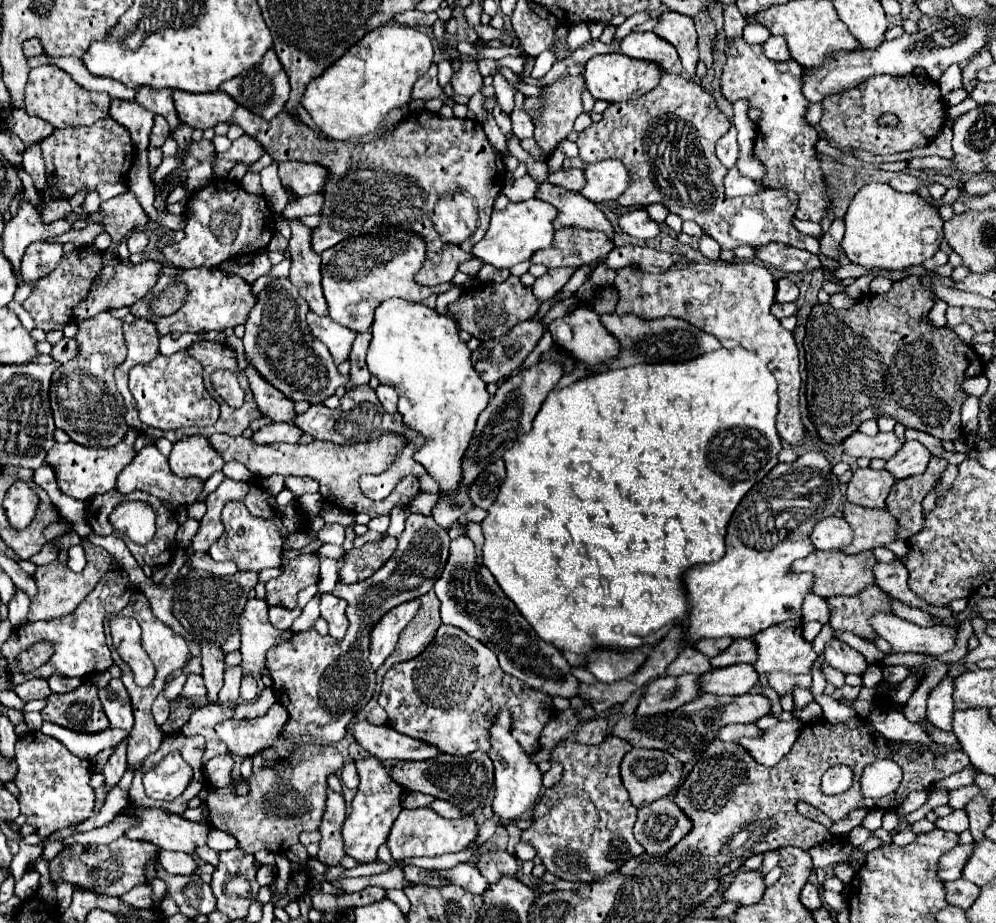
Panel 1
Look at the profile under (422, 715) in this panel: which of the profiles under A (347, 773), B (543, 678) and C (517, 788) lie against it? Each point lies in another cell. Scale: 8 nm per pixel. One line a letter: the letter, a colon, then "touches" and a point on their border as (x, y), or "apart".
A: apart
B: touches (498, 659)
C: touches (510, 732)

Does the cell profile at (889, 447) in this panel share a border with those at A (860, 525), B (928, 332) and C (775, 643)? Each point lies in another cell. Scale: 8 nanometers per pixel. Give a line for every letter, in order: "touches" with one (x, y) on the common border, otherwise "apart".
A: apart
B: touches (849, 435)
C: apart

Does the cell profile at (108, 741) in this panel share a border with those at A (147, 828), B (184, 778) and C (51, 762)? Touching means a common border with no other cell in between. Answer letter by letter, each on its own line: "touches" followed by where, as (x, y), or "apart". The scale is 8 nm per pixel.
A: apart
B: apart
C: touches (64, 745)

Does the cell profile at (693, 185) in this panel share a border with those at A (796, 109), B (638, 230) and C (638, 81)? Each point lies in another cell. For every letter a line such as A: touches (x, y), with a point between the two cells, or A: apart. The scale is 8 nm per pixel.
A: touches (790, 190)
B: touches (638, 207)
C: touches (640, 95)

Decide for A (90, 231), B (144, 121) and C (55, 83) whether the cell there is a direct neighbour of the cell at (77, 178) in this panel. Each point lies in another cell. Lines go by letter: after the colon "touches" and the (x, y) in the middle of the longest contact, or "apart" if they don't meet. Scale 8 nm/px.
A: apart
B: touches (126, 128)
C: touches (82, 125)

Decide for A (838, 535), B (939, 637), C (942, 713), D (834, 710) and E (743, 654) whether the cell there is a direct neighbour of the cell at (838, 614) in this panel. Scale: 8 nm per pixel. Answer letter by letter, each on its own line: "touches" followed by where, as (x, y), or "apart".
A: apart
B: touches (874, 616)
C: apart
D: apart
E: apart

